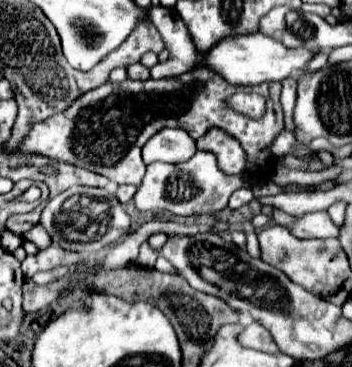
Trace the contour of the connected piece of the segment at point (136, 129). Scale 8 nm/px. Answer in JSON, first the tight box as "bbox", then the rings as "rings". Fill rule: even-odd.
{"bbox":[18,67,284,185],"rings":[[[204,67],[192,69],[176,79],[148,79],[144,81],[144,91],[136,91],[136,81],[126,79],[122,83],[104,83],[84,95],[80,95],[68,109],[48,117],[46,121],[36,123],[30,133],[20,141],[18,151],[28,155],[42,155],[54,161],[64,161],[94,173],[108,177],[110,181],[122,185],[140,185],[146,165],[142,161],[142,145],[164,127],[180,127],[190,133],[190,137],[200,137],[210,127],[220,127],[240,141],[246,149],[250,163],[254,165],[252,173],[260,175],[258,179],[270,179],[274,173],[274,157],[270,155],[270,145],[274,137],[284,129],[284,113],[280,105],[278,81],[262,83],[256,87],[236,87],[224,81],[218,73]],[[236,93],[260,93],[266,99],[266,115],[258,121],[248,119],[226,107],[226,99]]]}

